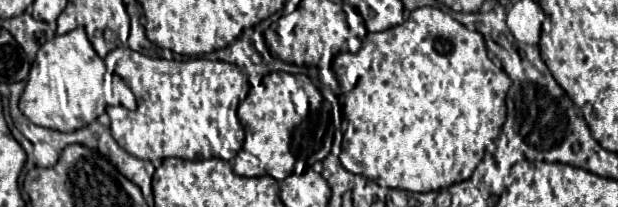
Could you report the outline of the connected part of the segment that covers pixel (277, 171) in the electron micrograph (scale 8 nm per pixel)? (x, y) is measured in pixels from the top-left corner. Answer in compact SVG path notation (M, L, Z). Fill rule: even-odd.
M270 72L262 76L262 80L250 88L246 100L238 106L238 118L246 130L246 140L234 158L234 172L238 176L272 176L276 180L290 176L298 160L292 152L294 128L308 114L308 102L316 102L320 98L323 97L318 88L306 75Z

